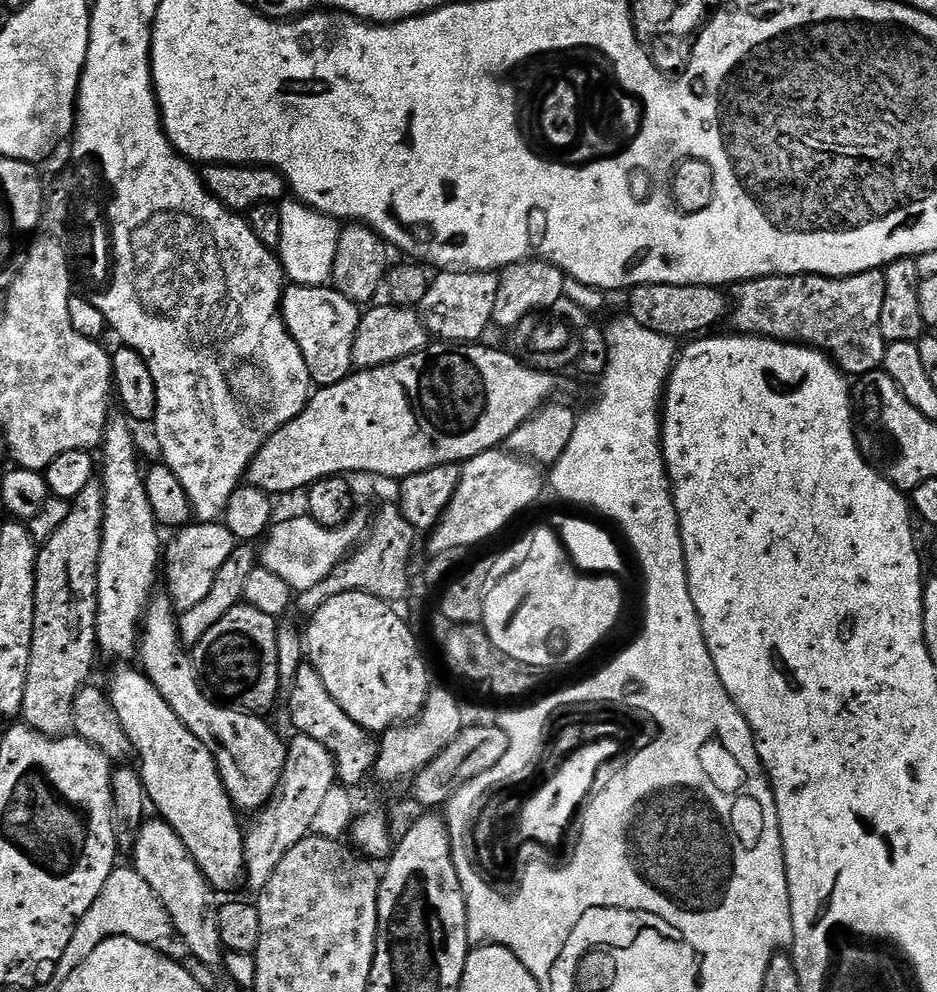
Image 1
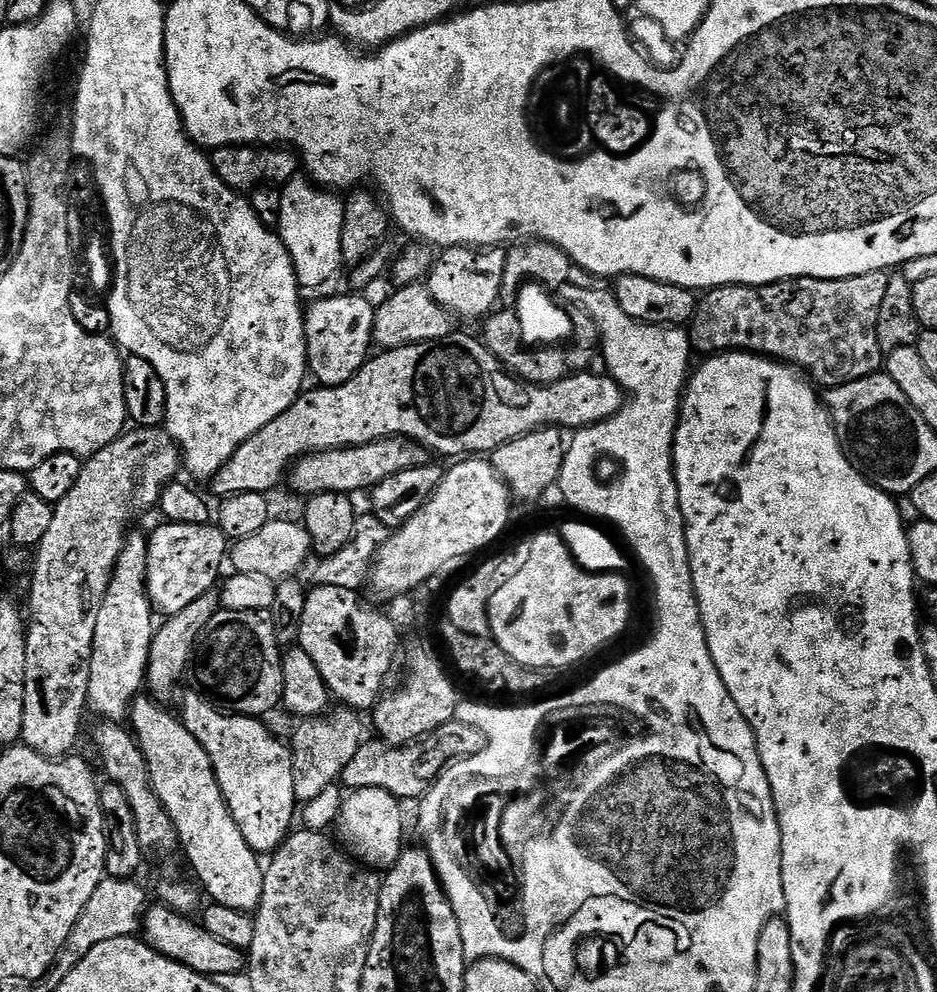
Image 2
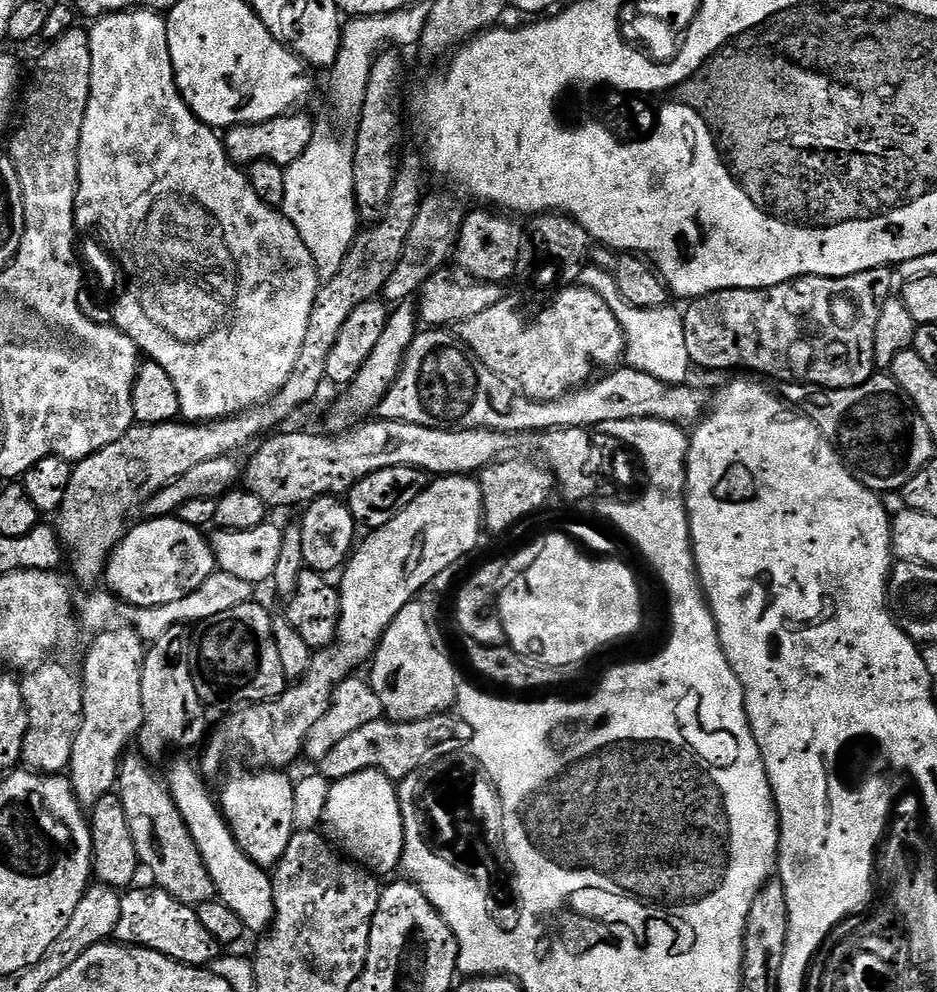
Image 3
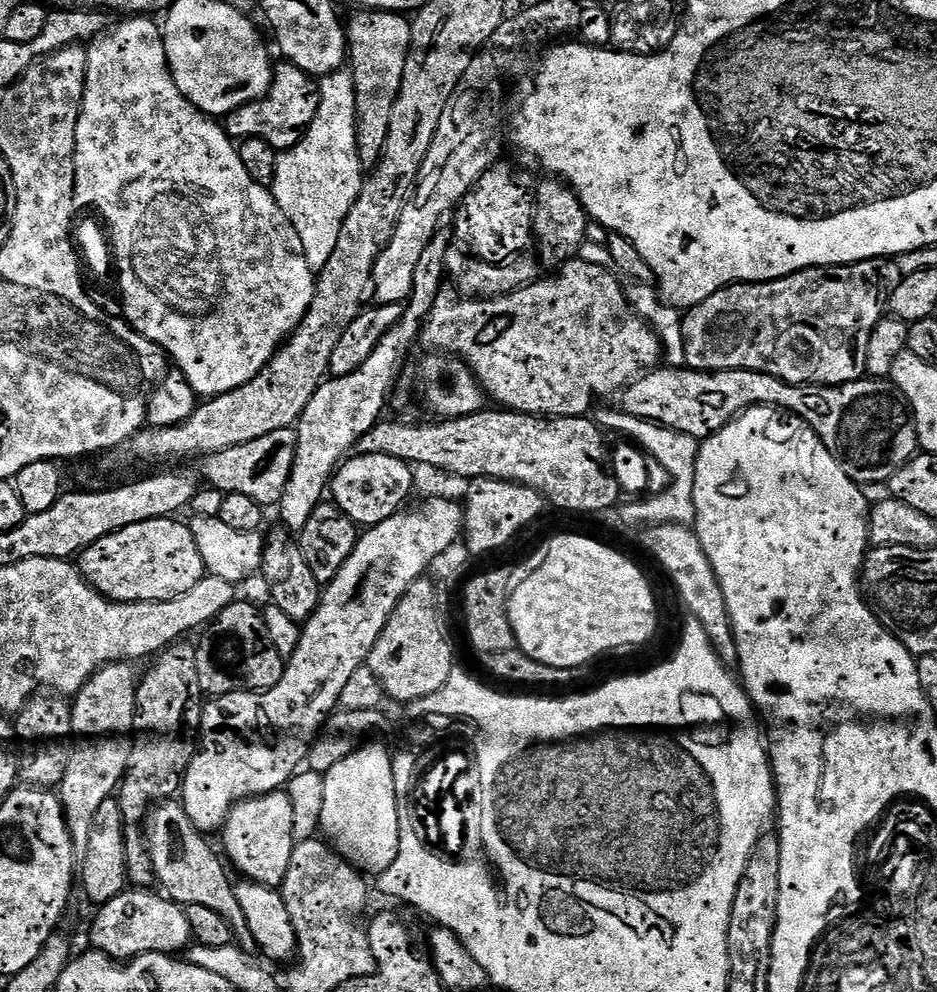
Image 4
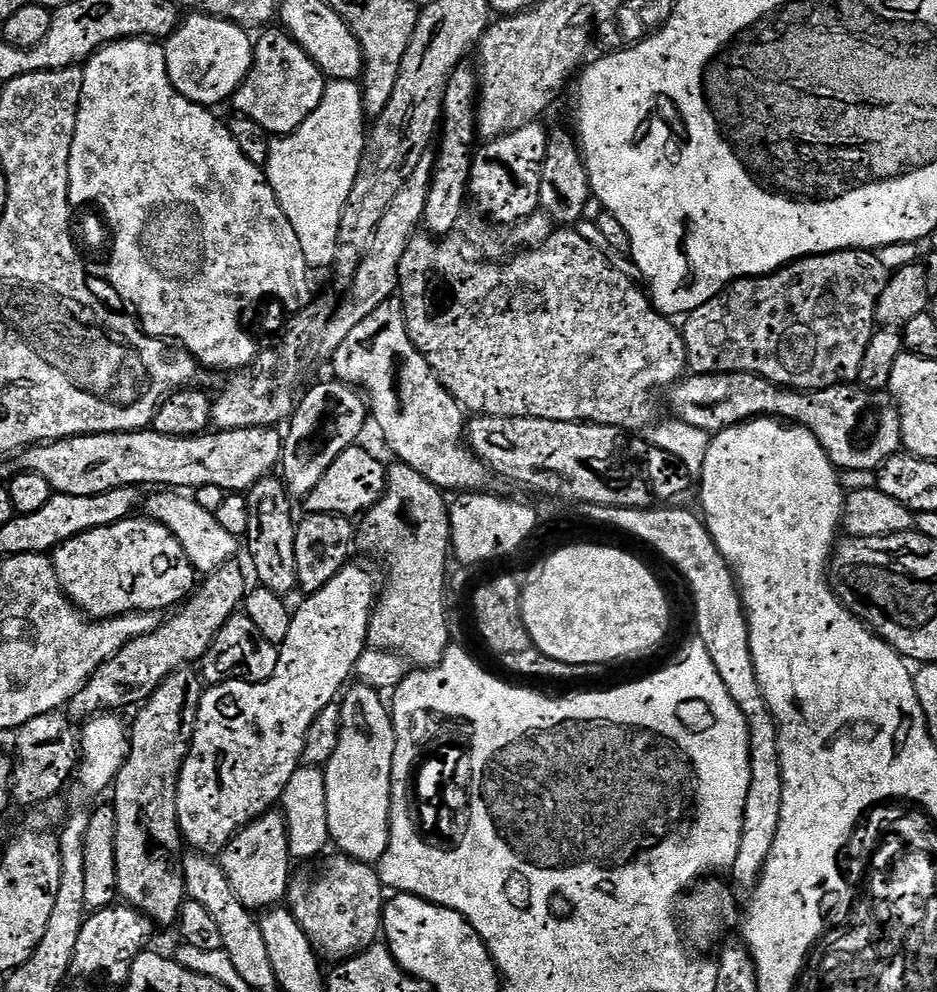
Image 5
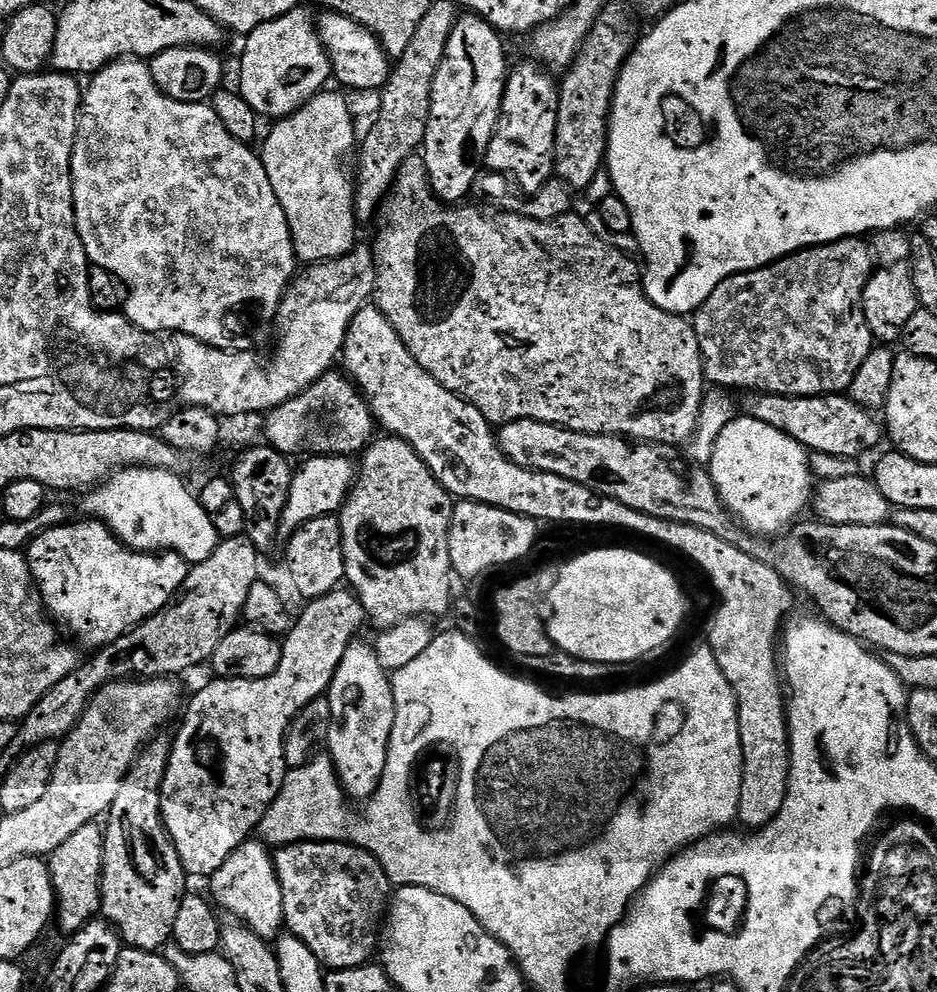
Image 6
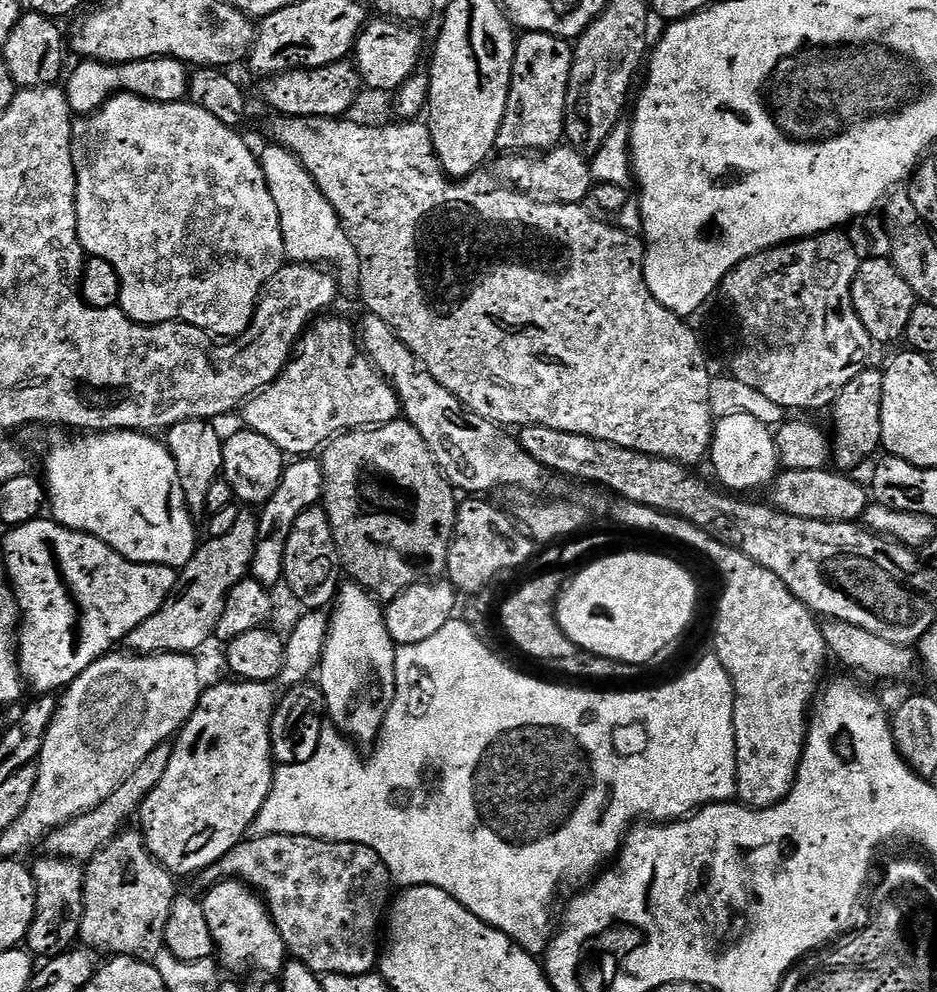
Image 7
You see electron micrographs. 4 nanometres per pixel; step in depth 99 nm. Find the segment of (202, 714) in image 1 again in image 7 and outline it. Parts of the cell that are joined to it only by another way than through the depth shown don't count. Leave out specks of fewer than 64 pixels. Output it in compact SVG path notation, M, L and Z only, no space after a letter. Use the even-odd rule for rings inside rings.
M225 879L211 885L207 891L202 896L202 903L206 910L206 922L210 922L210 934L214 934L219 963L232 972L283 972L290 953L282 942L282 934L278 932L278 926L272 920L272 913L260 893L255 888L248 887L243 880Z

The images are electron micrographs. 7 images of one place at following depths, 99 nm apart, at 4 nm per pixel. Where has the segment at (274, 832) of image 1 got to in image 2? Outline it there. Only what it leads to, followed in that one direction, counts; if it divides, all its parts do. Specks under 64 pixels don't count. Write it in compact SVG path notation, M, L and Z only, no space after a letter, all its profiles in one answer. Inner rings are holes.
M347 706L336 707L323 716L301 719L297 723L300 725L297 726L296 733L290 739L297 801L313 800L322 790L326 790L326 786L337 783L346 762L358 754L366 739L364 724L360 721L361 713Z

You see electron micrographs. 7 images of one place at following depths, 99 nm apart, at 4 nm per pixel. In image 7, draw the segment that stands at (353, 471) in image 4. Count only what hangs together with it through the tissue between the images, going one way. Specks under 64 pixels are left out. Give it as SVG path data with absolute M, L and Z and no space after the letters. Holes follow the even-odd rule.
M296 458L285 467L280 479L280 486L274 498L263 505L259 513L260 541L256 543L254 558L252 559L251 579L262 582L269 590L275 589L284 579L284 555L286 542L290 538L290 530L294 522L306 510L317 507L324 499L324 466L316 458Z

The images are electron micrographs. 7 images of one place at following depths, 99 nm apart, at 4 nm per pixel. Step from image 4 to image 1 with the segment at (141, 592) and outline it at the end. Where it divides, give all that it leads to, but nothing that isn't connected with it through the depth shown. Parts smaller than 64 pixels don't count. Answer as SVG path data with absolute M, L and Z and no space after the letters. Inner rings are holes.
M193 522L175 533L176 540L167 541L162 552L162 584L165 584L166 595L177 613L191 610L198 606L206 594L210 594L210 586L214 586L214 578L218 570L222 570L222 562L230 558L236 548L237 540L222 522Z

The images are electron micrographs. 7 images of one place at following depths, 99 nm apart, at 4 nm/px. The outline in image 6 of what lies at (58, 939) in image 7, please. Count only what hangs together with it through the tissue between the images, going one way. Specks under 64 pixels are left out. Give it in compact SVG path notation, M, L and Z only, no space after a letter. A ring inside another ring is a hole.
M93 822L77 830L58 850L54 850L47 857L46 863L52 879L52 889L56 892L56 906L54 909L55 923L60 923L60 928L65 934L77 932L84 928L90 921L97 919L100 910L100 883L102 882L102 854L104 853L104 828L99 823Z

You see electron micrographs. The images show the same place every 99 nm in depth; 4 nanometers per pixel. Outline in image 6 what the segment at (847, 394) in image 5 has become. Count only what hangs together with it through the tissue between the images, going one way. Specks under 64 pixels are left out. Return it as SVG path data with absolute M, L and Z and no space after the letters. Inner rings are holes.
M765 392L763 394L752 394L747 397L748 401L745 402L744 408L742 404L743 415L753 416L758 422L766 422L766 426L774 426L774 430L782 430L782 434L786 434L790 438L794 438L798 443L803 446L803 448L808 449L809 453L816 454L816 452L821 452L822 455L828 456L827 458L840 457L843 460L855 460L857 458L863 457L863 452L868 452L871 448L876 448L880 444L880 436L882 440L882 424L879 419L876 420L871 411L867 408L863 408L861 404L855 404L852 399L844 394L833 394L831 396L779 396L778 394L770 394Z

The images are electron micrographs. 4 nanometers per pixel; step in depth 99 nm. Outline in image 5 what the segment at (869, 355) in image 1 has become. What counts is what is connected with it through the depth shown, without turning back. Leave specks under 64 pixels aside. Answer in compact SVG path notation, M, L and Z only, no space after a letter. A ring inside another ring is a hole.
M853 250L851 252L831 252L825 256L807 256L804 260L797 260L787 268L779 268L768 276L746 276L742 280L735 280L723 292L719 292L710 302L698 306L683 321L684 345L688 351L688 367L695 375L722 374L723 372L741 372L754 374L766 378L770 382L780 384L784 388L794 388L797 392L817 392L823 388L833 388L839 384L852 384L859 381L862 370L862 357L866 354L866 346L870 346L873 332L877 331L876 307L880 301L882 290L886 290L890 268L879 260L877 253L872 250Z

